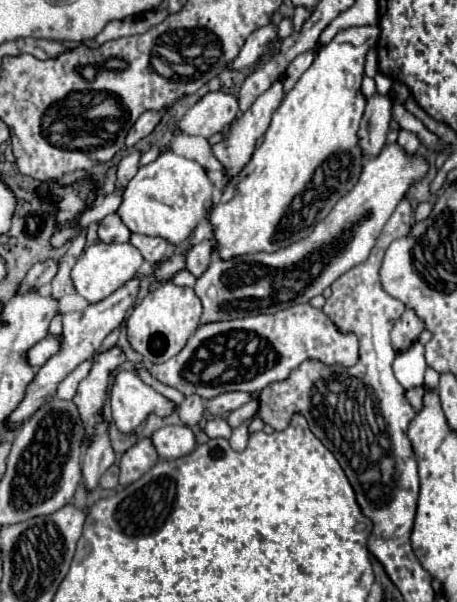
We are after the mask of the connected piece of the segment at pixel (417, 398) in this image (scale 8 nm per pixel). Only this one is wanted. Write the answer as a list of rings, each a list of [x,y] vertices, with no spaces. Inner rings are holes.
[[[413,387],[407,391],[407,401],[415,407],[415,411],[423,409],[423,387]]]

